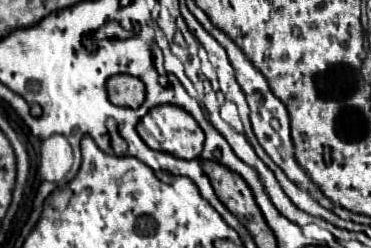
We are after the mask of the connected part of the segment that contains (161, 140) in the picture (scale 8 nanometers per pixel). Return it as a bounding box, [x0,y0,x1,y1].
[137,105,203,159]

